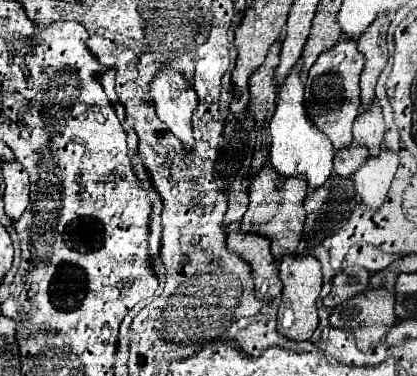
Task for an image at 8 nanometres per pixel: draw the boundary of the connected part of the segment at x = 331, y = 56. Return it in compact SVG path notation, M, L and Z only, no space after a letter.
M341 38L335 46L325 50L317 62L311 66L307 76L307 92L305 92L305 106L307 112L319 128L329 122L329 130L333 130L333 146L345 148L351 144L353 134L353 120L361 112L361 94L359 94L359 74L363 70L363 54L357 50L357 42L351 38Z

